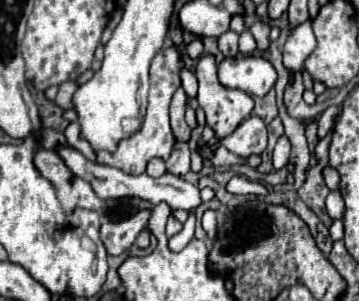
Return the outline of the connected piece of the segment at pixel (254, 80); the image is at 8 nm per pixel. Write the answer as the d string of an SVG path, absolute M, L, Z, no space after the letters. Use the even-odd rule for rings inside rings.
M240 55L224 59L218 65L220 83L228 89L240 89L264 97L276 83L276 69L260 55Z

